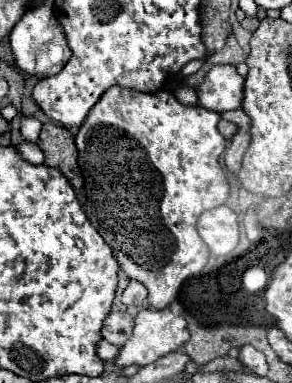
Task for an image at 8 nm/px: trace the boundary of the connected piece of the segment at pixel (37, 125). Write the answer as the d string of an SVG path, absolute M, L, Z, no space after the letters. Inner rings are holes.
M23 118L20 125L20 131L26 141L37 143L42 123L36 118Z

